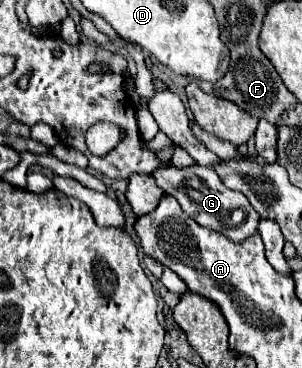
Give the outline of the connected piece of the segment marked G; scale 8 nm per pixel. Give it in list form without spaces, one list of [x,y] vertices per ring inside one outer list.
[[[197,164],[189,166],[189,168],[163,166],[163,168],[157,168],[155,172],[151,172],[151,176],[155,178],[155,182],[159,184],[159,188],[165,194],[171,194],[171,196],[177,198],[183,212],[187,216],[191,216],[197,224],[201,224],[205,228],[211,228],[215,232],[221,232],[233,242],[243,242],[245,238],[249,238],[257,232],[261,216],[253,210],[247,196],[241,194],[241,192],[235,192],[235,190],[229,190],[221,182],[221,178],[217,176],[215,170],[201,168]]]

